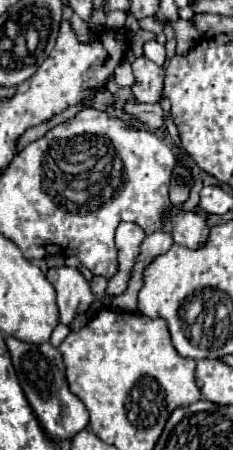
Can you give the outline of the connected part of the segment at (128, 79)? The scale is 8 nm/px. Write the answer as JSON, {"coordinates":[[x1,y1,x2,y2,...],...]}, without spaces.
{"coordinates":[[121,62,115,69,114,81,119,87,131,87,135,83,135,78,132,72,130,63]]}

